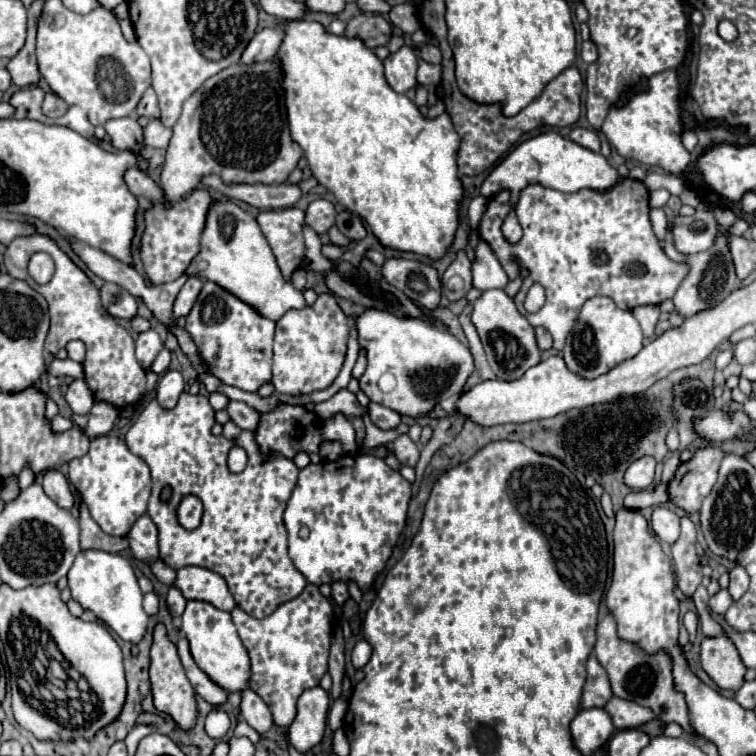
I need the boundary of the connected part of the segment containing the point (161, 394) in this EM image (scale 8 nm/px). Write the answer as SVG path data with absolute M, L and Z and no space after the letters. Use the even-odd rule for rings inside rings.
M166 370L156 386L156 400L164 406L164 408L174 408L178 402L178 396L184 390L184 378L178 370Z

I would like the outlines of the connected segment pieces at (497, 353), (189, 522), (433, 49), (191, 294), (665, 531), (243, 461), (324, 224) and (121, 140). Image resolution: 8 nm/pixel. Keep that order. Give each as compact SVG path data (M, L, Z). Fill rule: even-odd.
M486 290L476 302L474 302L474 312L472 312L472 322L480 334L480 340L486 350L486 358L490 368L494 370L498 380L518 380L524 376L524 372L542 360L542 350L536 344L534 336L534 326L518 312L516 304L512 298L506 296L504 290ZM498 332L498 340L492 336Z
M186 496L182 502L180 502L180 508L178 508L178 520L184 528L192 530L200 524L200 518L202 518L202 504L196 496Z
M424 44L422 48L422 58L430 64L440 64L442 62L442 54L440 54L440 48L436 44Z
M190 276L190 278L186 280L186 284L182 286L182 290L180 290L180 294L178 294L176 302L174 302L174 316L176 316L176 318L188 316L188 312L190 312L190 308L194 306L194 302L196 302L196 298L198 298L202 286L204 286L204 284L202 284L202 280L200 280L198 276Z
M656 508L650 526L656 536L668 544L674 544L680 536L680 516L668 508Z
M235 445L229 452L227 464L231 472L242 472L247 464L247 454L245 450Z
M314 200L306 210L306 224L318 234L324 234L334 224L336 210L328 200Z
M132 116L108 120L104 124L104 128L110 134L112 146L116 150L142 150L142 146L144 146L142 128Z

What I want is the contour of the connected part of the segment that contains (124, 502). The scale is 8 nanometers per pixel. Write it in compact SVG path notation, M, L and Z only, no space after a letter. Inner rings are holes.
M98 436L82 458L74 458L68 470L70 484L82 494L92 518L110 536L126 536L132 524L146 512L150 498L150 468L134 456L126 442L116 436Z

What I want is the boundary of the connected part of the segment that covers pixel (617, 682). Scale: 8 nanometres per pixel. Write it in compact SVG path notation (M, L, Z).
M608 614L598 624L596 632L598 632L598 642L596 642L594 652L598 656L598 662L608 672L614 696L624 698L624 700L632 700L632 702L636 702L640 706L652 708L662 722L676 722L676 724L682 726L682 730L688 736L692 736L694 730L692 730L692 724L690 724L690 716L688 716L688 706L686 706L684 694L674 688L670 654L664 652L664 650L648 654L640 646L618 638L618 634L616 634L616 620L614 620L612 614Z

